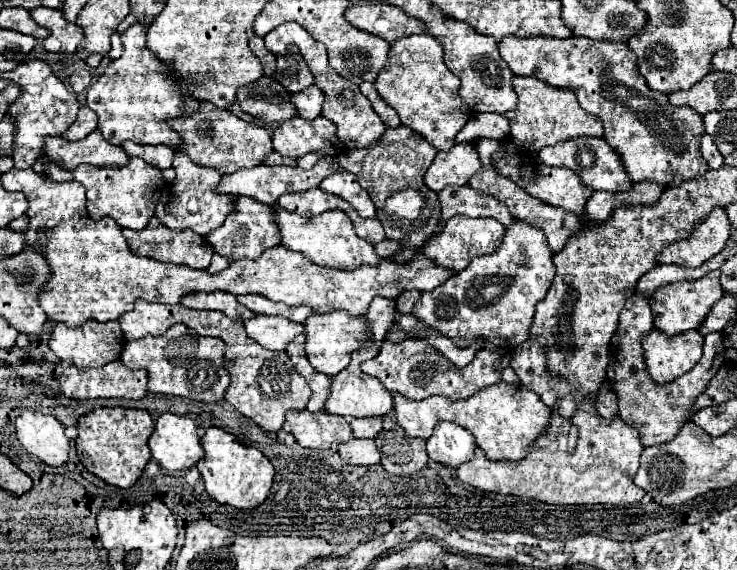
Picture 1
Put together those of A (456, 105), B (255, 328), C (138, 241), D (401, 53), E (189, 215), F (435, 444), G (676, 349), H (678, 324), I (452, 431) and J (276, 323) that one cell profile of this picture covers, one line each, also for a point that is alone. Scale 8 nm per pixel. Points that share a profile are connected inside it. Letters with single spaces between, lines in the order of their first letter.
A D
B J
C
E
F I
G
H

